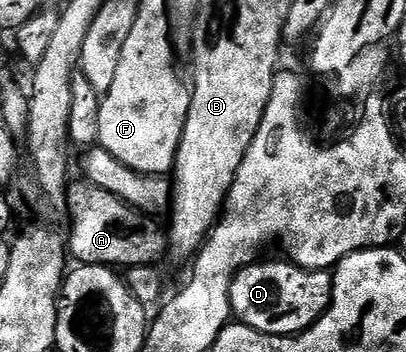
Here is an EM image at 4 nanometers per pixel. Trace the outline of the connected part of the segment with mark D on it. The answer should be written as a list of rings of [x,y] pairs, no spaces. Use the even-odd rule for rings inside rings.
[[[290,260],[256,261],[237,271],[229,291],[229,310],[240,323],[262,334],[302,334],[331,306],[333,278],[325,270],[305,270]]]

